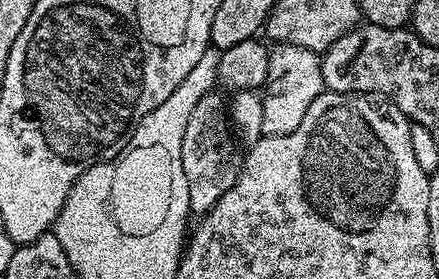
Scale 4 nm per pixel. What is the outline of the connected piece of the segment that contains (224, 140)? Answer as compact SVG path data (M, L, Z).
M207 90L196 106L188 113L188 125L184 125L184 137L180 149L180 161L184 165L184 178L188 180L188 201L191 212L201 217L236 185L242 172L243 152L238 152L239 144L230 126L230 113L225 98Z

